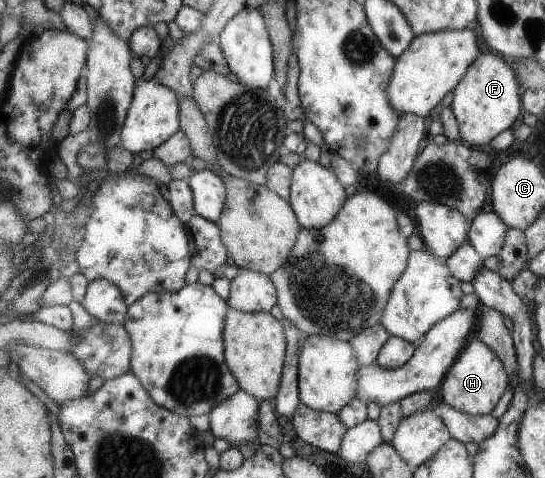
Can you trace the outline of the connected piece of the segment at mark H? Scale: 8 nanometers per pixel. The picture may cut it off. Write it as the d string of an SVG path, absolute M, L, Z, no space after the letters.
M477 337L468 342L461 356L452 364L440 388L443 401L456 410L471 415L490 415L510 386L511 380L504 363L485 342Z

